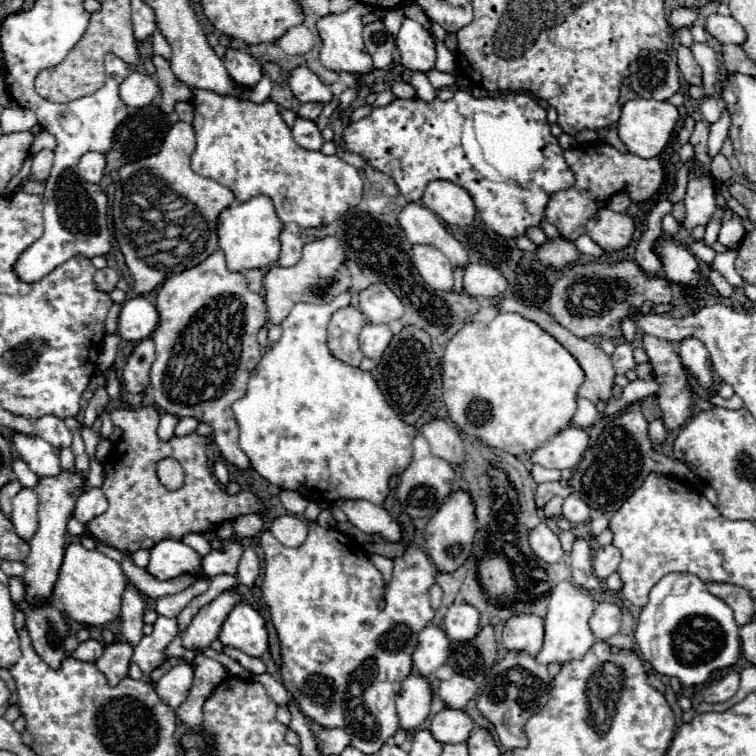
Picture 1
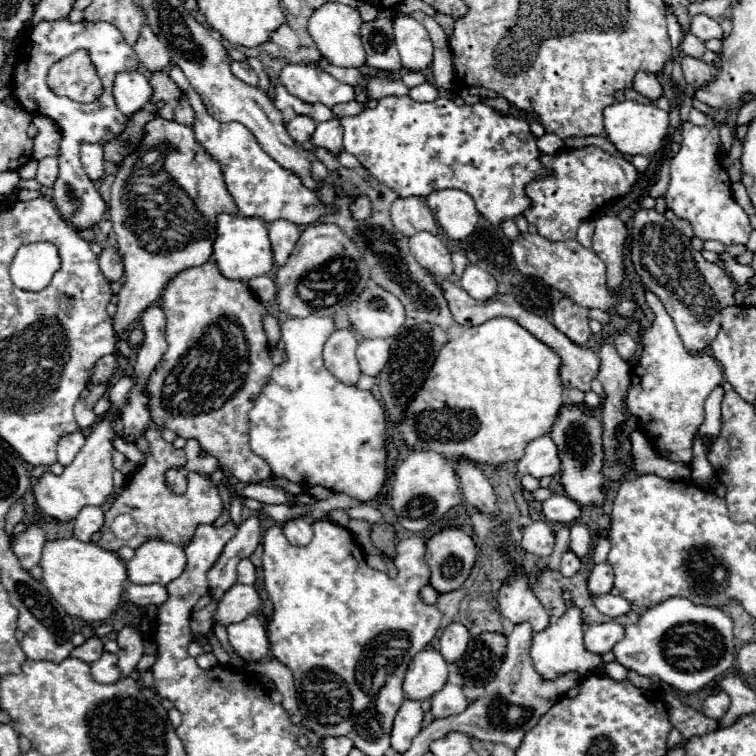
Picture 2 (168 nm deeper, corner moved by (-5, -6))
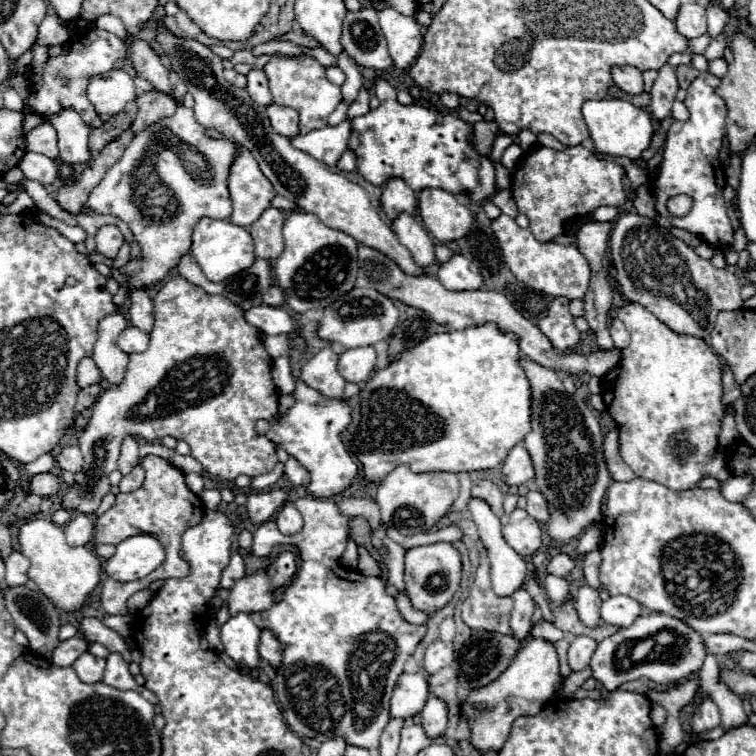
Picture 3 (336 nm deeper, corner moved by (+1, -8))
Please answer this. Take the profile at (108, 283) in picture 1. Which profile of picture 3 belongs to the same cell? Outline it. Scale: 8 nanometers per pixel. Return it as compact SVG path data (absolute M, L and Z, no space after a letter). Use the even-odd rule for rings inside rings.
M102 226L96 232L96 252L104 258L114 260L122 244L124 244L124 236L116 226Z

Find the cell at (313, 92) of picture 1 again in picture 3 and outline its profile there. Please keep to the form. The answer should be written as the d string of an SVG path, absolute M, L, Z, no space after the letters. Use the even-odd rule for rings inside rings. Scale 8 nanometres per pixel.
M272 56L272 60L264 66L264 72L270 82L270 92L276 104L286 108L294 108L300 114L300 134L312 132L328 124L328 116L342 102L340 86L334 86L326 80L324 66L306 56Z

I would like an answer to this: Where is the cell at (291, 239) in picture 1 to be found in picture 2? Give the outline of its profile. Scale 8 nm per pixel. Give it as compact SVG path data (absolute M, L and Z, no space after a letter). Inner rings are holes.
M274 220L268 224L268 236L272 242L274 262L282 266L296 246L296 238L300 236L300 228L288 220Z

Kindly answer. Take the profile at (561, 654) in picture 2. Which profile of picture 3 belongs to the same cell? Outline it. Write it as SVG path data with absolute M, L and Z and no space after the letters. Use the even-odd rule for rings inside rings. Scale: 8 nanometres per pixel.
M532 638L520 648L514 656L512 664L488 686L470 692L470 696L462 702L462 716L468 718L468 726L472 730L470 742L480 752L500 750L510 734L510 726L514 718L524 714L538 714L544 704L548 704L554 696L556 684L560 680L560 664L556 646L542 638Z

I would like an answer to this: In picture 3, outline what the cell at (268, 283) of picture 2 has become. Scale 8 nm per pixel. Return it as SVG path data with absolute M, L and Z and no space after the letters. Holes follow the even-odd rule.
M270 286L270 288L266 290L266 294L262 296L262 302L264 302L266 306L282 306L284 294L282 294L282 290L280 290L278 286Z

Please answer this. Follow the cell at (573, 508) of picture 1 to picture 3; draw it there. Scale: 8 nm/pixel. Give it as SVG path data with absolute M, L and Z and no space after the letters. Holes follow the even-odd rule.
M528 492L526 494L526 500L528 500L528 506L526 506L526 512L536 518L538 522L546 522L550 518L550 512L548 512L548 504L546 504L546 498L540 494L540 492Z

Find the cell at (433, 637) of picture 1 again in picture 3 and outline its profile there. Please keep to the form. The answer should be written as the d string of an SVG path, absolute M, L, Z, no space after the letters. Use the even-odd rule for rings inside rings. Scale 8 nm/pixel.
M404 672L398 678L398 684L390 700L390 714L392 718L404 718L404 720L412 718L424 708L428 698L430 698L428 676L424 672L414 672L414 674Z

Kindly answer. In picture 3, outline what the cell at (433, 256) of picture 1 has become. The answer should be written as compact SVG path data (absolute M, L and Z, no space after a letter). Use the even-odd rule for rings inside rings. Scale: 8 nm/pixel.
M400 214L392 222L392 230L420 268L430 268L432 264L436 264L434 240L428 236L424 226L414 216Z

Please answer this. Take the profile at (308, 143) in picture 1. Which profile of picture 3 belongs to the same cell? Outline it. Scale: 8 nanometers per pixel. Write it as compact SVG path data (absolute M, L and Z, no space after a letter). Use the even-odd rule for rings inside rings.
M272 104L266 108L266 114L276 134L286 138L294 138L298 134L298 112L294 112L292 108Z

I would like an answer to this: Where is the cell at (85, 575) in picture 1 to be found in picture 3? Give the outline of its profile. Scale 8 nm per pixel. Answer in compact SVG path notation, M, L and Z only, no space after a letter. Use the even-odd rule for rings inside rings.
M34 518L34 520L22 522L22 526L20 526L20 550L32 562L28 576L36 582L38 590L46 598L50 598L54 606L58 606L64 612L80 610L90 600L92 592L100 584L102 560L92 552L92 548L68 546L64 542L62 528L52 524L50 520Z

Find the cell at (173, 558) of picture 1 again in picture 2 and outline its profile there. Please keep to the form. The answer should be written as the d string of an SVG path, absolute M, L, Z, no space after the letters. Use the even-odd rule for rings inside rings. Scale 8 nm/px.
M148 540L134 550L134 558L128 560L128 564L126 564L126 574L128 574L128 580L134 584L162 584L162 586L166 586L170 580L174 580L182 574L184 566L186 566L186 556L180 546L164 542L164 540Z

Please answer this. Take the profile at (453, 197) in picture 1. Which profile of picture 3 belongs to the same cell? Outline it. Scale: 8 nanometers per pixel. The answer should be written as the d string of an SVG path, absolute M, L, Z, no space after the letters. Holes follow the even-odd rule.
M426 188L418 198L418 212L424 226L440 242L462 238L472 226L472 212L458 198L442 188Z

